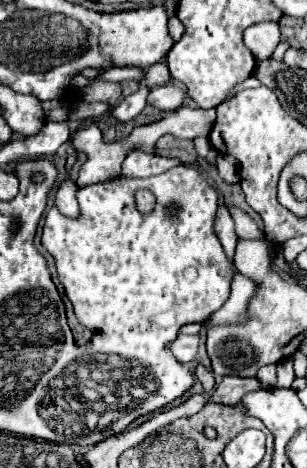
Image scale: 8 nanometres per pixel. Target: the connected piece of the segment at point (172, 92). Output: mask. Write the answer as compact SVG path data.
M170 84L170 86L158 86L148 94L148 102L154 104L156 108L162 108L166 112L172 112L176 108L182 106L186 98L186 90L180 90L178 86Z

